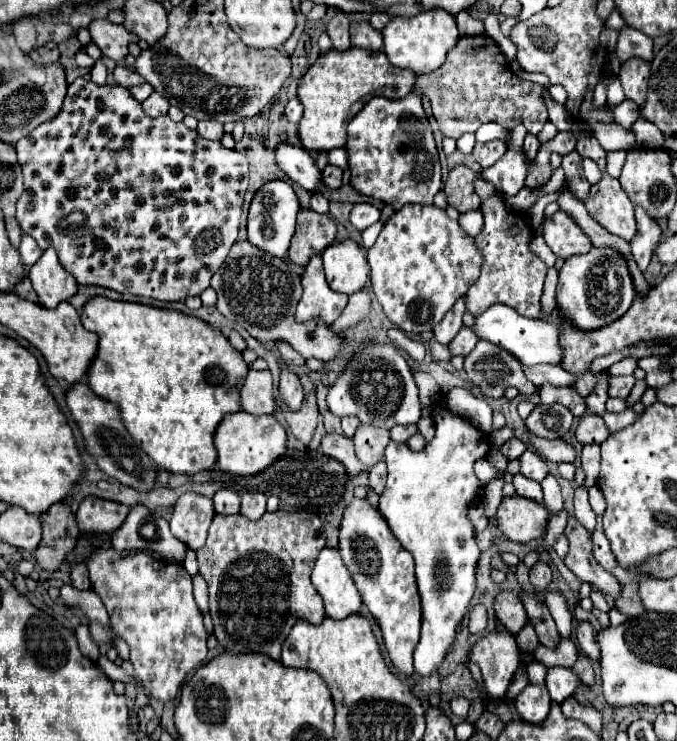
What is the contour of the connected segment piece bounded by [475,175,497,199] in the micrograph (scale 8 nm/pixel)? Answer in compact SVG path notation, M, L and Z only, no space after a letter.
M479 175L479 179L475 181L475 191L477 191L477 195L481 197L481 199L487 199L487 197L493 197L497 191L495 191L495 187L493 185L489 185L489 181L485 181L481 175Z

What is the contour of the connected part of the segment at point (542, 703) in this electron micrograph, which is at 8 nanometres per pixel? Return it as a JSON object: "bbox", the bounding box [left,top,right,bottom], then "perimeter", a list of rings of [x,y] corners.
{"bbox":[515,685,551,723],"perimeter":[[[527,685],[515,699],[515,709],[521,715],[521,719],[529,723],[541,723],[551,707],[551,697],[545,687]]]}

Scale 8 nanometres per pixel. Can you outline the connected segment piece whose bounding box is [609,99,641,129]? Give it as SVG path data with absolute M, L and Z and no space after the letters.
M625 99L621 105L611 105L609 109L611 109L615 121L621 123L623 127L627 127L627 129L629 129L629 125L631 125L633 121L637 121L637 119L641 117L639 107L637 107L633 101L629 101L629 99Z

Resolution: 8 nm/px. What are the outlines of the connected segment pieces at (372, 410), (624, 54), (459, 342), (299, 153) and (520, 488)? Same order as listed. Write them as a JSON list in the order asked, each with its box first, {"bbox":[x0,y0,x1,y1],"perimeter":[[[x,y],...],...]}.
[{"bbox":[327,343,421,431],"perimeter":[[[367,343],[367,347],[351,361],[337,383],[329,387],[327,403],[331,413],[337,417],[355,415],[361,419],[361,423],[387,431],[391,431],[395,425],[417,423],[421,417],[413,373],[405,357],[391,343]]]},{"bbox":[617,25,653,61],"perimeter":[[[625,25],[619,31],[617,39],[617,57],[619,61],[627,61],[627,57],[641,57],[645,61],[651,61],[653,57],[653,41],[643,35],[641,31],[635,31],[633,27]]]},{"bbox":[449,327,477,357],"perimeter":[[[461,327],[461,331],[449,343],[449,351],[451,351],[451,355],[467,357],[473,351],[475,343],[477,343],[477,337],[473,337],[473,331],[469,327]]]},{"bbox":[275,143,321,193],"perimeter":[[[279,143],[275,147],[275,161],[279,169],[297,185],[307,189],[309,193],[317,193],[317,183],[321,179],[321,171],[317,169],[313,157],[303,147],[293,147],[289,143]]]},{"bbox":[513,475,543,503],"perimeter":[[[515,475],[513,485],[515,485],[517,495],[527,497],[527,499],[531,499],[531,501],[535,501],[535,503],[541,503],[541,501],[543,501],[543,489],[541,489],[541,485],[539,485],[537,481],[527,479],[527,477],[523,477],[523,475]]]}]

